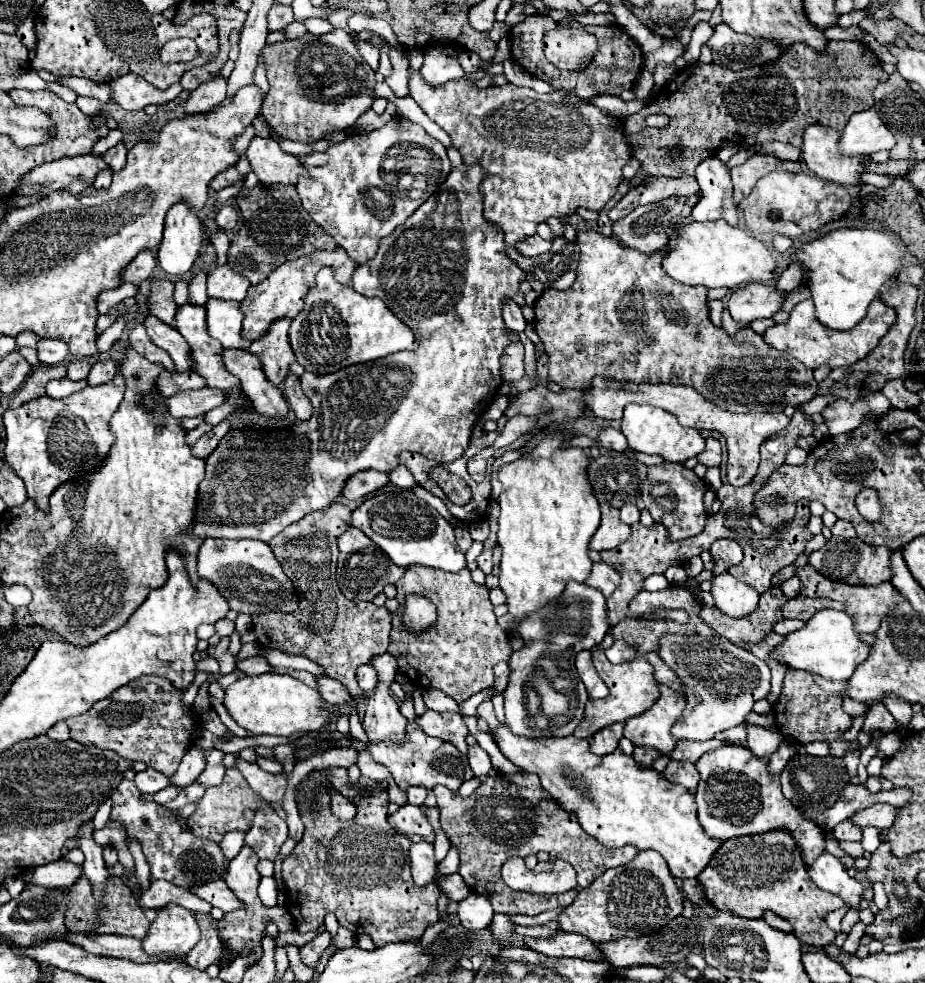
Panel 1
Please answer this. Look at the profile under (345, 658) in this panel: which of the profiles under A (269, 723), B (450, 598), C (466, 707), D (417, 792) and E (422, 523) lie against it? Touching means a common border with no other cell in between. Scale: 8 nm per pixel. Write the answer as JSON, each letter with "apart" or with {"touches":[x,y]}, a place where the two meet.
{"A":"apart","B":{"touches":[389,632]},"C":"apart","D":"apart","E":{"touches":[351,517]}}

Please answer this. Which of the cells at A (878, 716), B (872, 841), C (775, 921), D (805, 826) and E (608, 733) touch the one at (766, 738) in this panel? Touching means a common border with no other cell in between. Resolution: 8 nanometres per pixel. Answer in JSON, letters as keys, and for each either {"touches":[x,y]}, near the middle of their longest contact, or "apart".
{"A":"apart","B":"apart","C":"apart","D":{"touches":[754,755]},"E":"apart"}

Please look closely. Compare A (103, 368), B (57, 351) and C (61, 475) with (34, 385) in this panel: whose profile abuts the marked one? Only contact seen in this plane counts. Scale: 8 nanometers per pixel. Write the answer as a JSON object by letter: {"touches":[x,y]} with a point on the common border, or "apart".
{"A":"apart","B":{"touches":[53,365]},"C":{"touches":[26,401]}}

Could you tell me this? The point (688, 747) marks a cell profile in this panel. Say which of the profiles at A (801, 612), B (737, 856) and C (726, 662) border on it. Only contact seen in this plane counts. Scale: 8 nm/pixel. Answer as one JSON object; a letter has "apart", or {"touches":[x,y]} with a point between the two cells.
{"A":"apart","B":"apart","C":{"touches":[695,740]}}

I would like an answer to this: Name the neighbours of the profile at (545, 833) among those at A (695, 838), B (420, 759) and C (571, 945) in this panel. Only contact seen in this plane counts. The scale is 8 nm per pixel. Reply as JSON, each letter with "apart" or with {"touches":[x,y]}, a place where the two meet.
{"A":{"touches":[576,814]},"B":{"touches":[445,787]},"C":"apart"}

